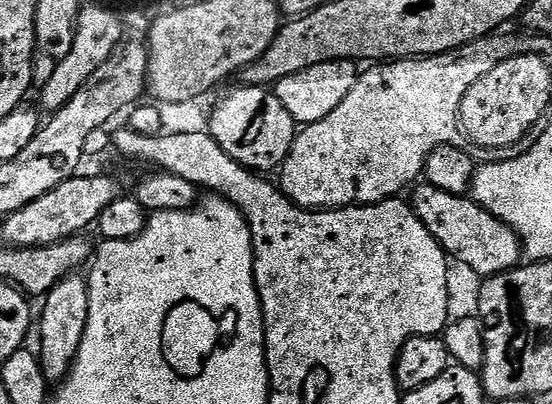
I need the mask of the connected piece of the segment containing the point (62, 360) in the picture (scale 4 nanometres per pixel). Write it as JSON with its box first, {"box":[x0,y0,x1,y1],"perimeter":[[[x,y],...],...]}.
{"box":[38,276,90,383],"perimeter":[[[83,276],[64,277],[42,298],[44,306],[38,309],[38,329],[40,325],[40,366],[49,383],[59,383],[67,377],[76,361],[82,335],[86,331],[86,319],[90,315],[88,283]]]}

